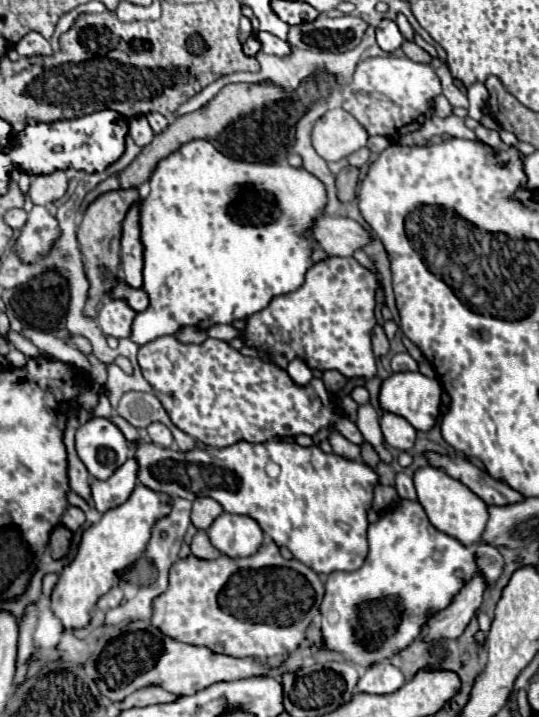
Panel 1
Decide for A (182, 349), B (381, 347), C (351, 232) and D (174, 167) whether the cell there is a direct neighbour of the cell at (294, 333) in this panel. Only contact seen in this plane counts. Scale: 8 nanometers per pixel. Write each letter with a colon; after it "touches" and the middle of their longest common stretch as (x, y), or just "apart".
A: touches (275, 364)
B: touches (371, 342)
C: touches (339, 255)
D: touches (282, 294)

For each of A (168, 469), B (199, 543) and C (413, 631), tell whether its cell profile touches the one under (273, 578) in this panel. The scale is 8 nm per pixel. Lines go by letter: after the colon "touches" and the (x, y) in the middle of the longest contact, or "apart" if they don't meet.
A: touches (307, 566)
B: touches (205, 558)
C: touches (324, 593)

